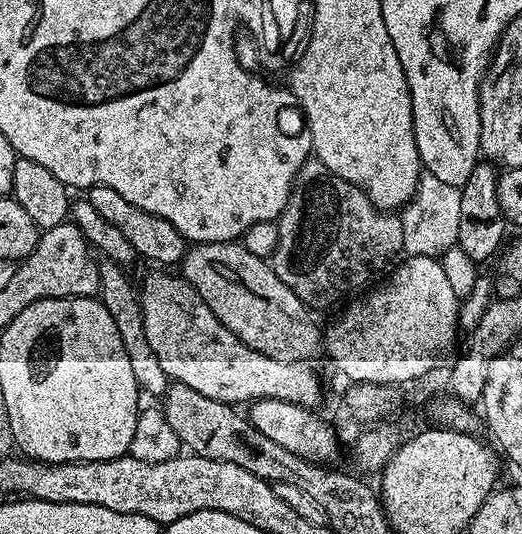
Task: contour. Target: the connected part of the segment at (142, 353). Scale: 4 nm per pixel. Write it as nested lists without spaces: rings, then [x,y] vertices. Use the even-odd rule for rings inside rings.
[[[106,259],[98,262],[99,267],[99,292],[98,300],[103,302],[105,311],[113,315],[113,323],[117,323],[117,331],[121,334],[121,343],[129,355],[129,363],[133,363],[133,375],[137,379],[140,390],[144,394],[152,393],[155,399],[162,398],[167,392],[169,378],[157,363],[157,355],[153,355],[153,347],[149,347],[149,339],[145,339],[145,323],[139,307],[139,296],[136,288],[126,277],[124,266],[116,265],[115,262]]]

